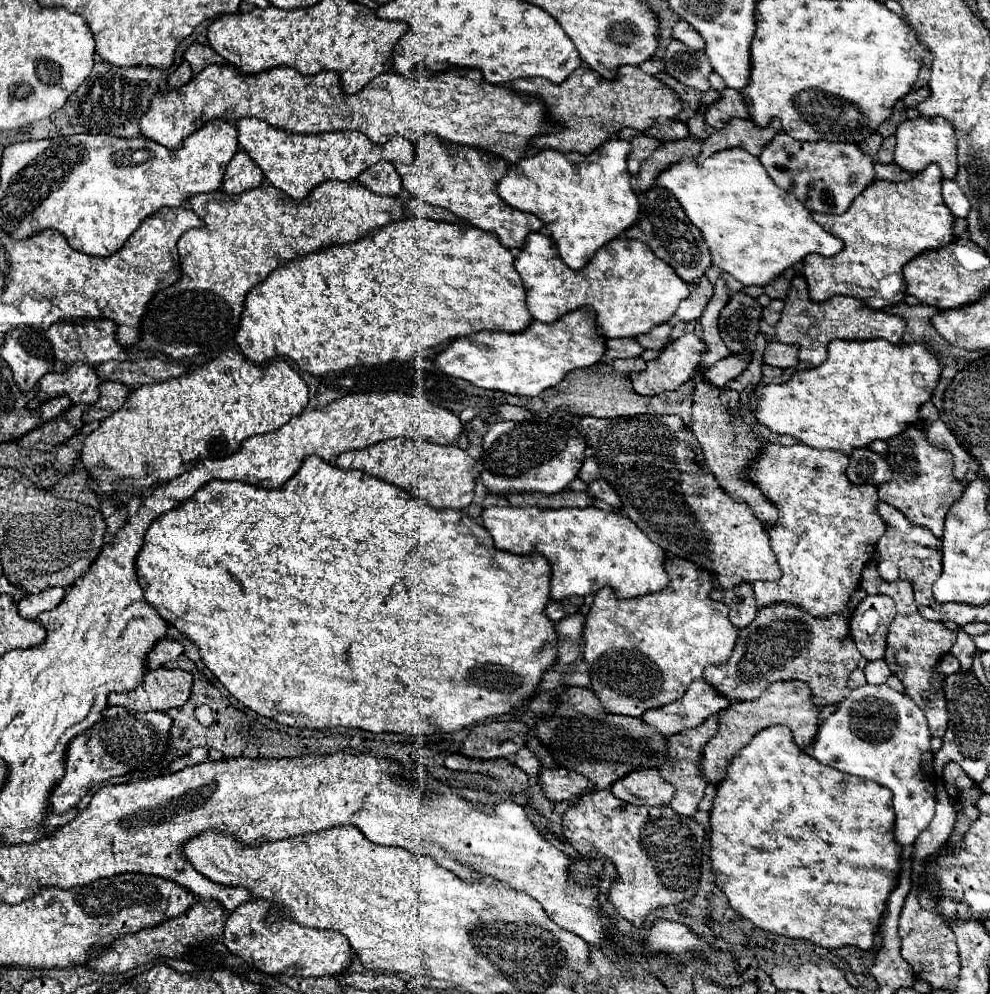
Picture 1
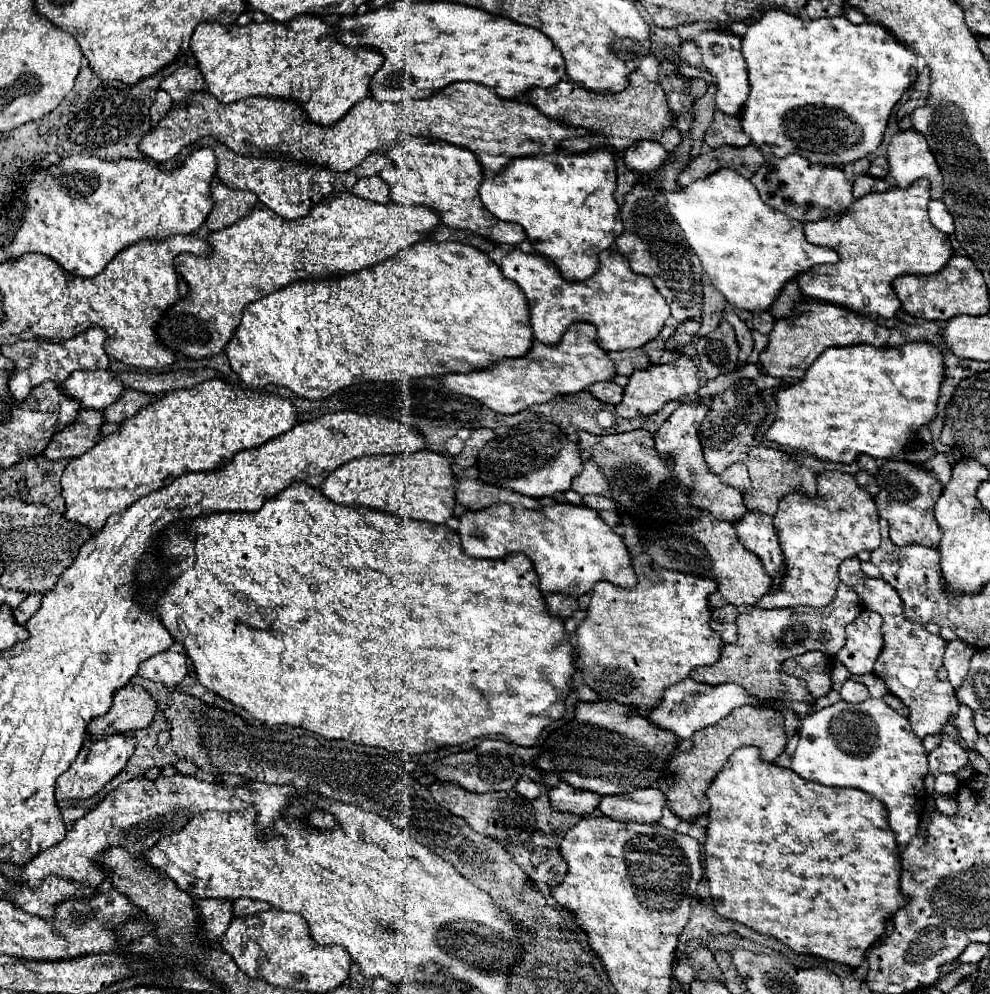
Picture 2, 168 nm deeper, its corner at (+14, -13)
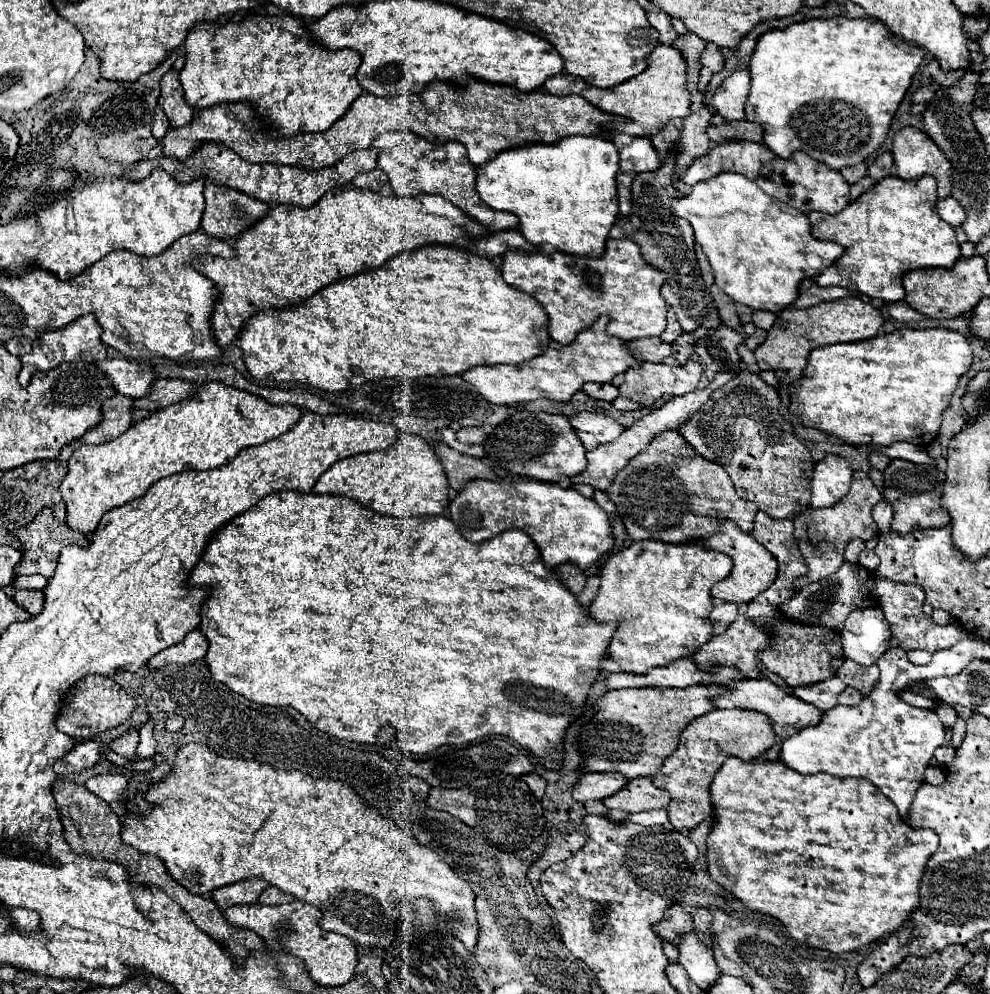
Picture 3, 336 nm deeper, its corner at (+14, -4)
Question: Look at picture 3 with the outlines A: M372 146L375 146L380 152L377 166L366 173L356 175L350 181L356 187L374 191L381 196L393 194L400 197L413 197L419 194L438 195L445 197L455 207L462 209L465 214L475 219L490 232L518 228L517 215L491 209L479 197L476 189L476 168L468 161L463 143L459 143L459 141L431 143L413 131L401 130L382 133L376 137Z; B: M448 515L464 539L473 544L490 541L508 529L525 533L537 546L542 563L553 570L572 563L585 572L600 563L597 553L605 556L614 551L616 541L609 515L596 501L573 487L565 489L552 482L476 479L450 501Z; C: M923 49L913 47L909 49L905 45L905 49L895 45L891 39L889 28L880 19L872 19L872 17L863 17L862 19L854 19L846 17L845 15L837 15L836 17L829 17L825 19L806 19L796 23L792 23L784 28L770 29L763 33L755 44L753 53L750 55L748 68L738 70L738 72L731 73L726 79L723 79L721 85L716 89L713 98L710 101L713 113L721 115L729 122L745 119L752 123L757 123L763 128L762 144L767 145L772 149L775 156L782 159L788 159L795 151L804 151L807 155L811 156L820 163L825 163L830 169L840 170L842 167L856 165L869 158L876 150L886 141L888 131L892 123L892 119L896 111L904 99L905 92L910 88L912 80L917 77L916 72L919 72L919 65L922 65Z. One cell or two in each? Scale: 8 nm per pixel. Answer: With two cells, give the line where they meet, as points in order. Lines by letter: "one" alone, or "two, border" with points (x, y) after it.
A: two, border (377, 166), (386, 174), (394, 193)
B: one
C: two, border (748, 68), (750, 84), (743, 105), (744, 118)

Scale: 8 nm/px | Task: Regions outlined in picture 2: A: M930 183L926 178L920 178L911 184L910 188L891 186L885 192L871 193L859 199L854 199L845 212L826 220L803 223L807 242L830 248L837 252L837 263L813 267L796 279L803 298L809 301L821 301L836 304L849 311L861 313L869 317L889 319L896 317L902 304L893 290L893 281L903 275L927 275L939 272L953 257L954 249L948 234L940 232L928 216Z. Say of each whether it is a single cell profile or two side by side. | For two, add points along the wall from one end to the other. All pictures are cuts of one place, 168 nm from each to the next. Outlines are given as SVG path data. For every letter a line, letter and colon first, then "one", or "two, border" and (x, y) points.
A: one

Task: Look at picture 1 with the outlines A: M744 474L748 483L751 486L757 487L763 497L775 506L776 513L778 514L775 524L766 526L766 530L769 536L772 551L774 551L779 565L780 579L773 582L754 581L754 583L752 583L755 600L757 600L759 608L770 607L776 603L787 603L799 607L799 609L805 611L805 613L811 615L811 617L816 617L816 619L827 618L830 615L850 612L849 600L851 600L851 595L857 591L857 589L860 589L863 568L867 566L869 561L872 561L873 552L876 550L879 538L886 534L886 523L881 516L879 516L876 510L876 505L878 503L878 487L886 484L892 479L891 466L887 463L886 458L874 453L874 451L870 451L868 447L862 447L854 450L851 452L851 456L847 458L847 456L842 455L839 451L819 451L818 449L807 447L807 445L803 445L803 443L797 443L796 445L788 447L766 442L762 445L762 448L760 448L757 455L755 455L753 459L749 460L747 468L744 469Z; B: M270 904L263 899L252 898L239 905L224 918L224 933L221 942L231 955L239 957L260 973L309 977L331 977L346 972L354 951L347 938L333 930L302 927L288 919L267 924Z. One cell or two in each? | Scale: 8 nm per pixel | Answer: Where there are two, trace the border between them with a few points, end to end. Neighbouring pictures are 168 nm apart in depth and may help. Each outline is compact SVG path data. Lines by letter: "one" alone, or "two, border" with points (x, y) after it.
A: two, border (848, 458), (845, 469), (846, 477), (857, 485), (872, 484), (877, 487)
B: one

